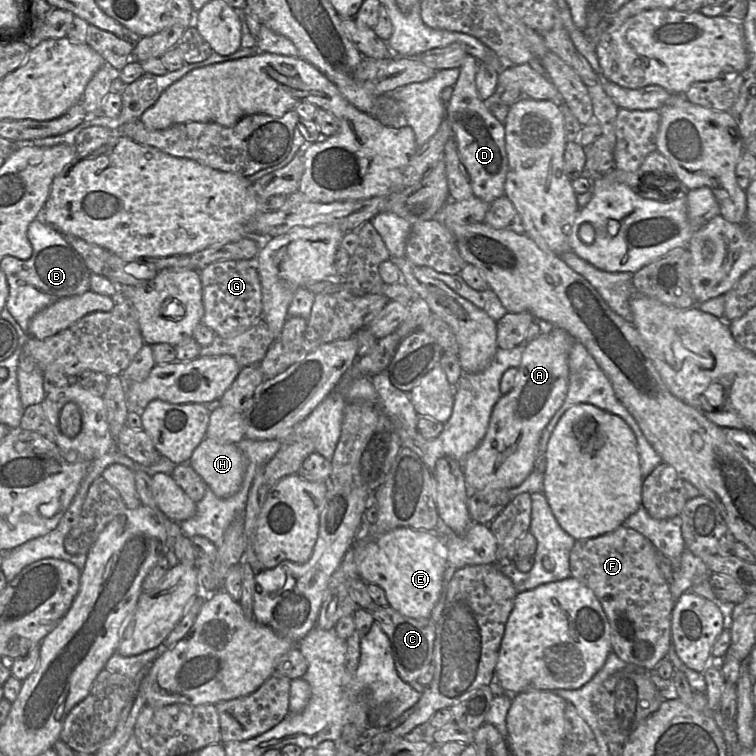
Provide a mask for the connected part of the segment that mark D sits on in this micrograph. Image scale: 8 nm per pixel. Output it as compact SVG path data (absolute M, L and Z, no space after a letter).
M467 54L459 68L459 77L452 86L452 96L445 104L445 118L450 124L459 160L469 177L473 195L491 204L505 194L505 180L508 171L505 127L490 112L489 107L478 94L475 83L477 68L478 60Z

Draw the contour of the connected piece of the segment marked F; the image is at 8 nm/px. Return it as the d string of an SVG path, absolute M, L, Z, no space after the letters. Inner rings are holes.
M624 525L604 535L578 540L569 558L571 577L590 588L610 625L611 651L623 662L649 673L666 658L671 643L674 599L670 583L658 565L658 549L634 529Z

